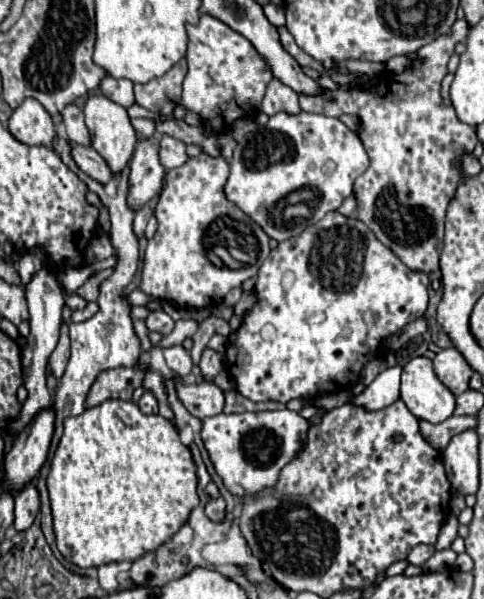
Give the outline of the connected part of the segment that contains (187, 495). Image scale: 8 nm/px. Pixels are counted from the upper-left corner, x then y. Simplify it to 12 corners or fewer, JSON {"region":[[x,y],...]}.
{"region":[[108,399],[46,479],[78,567],[136,561],[198,505],[178,429]]}

